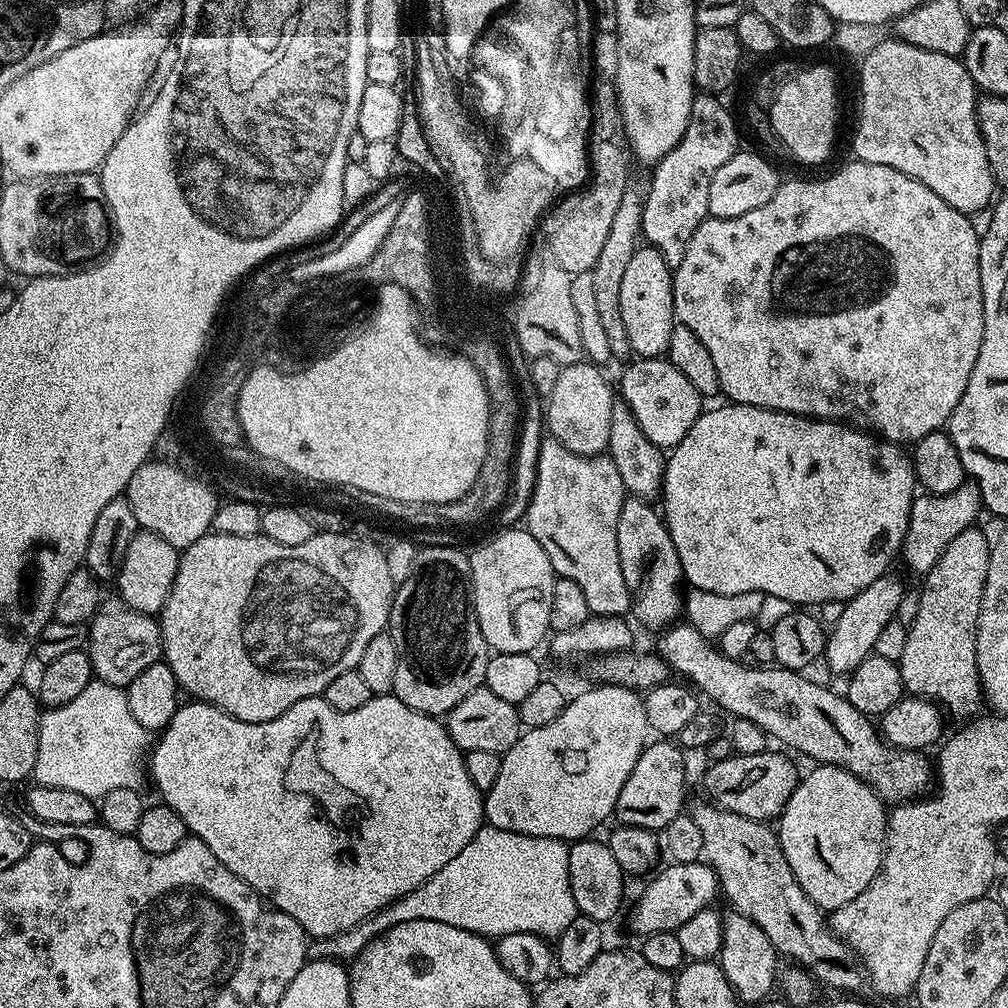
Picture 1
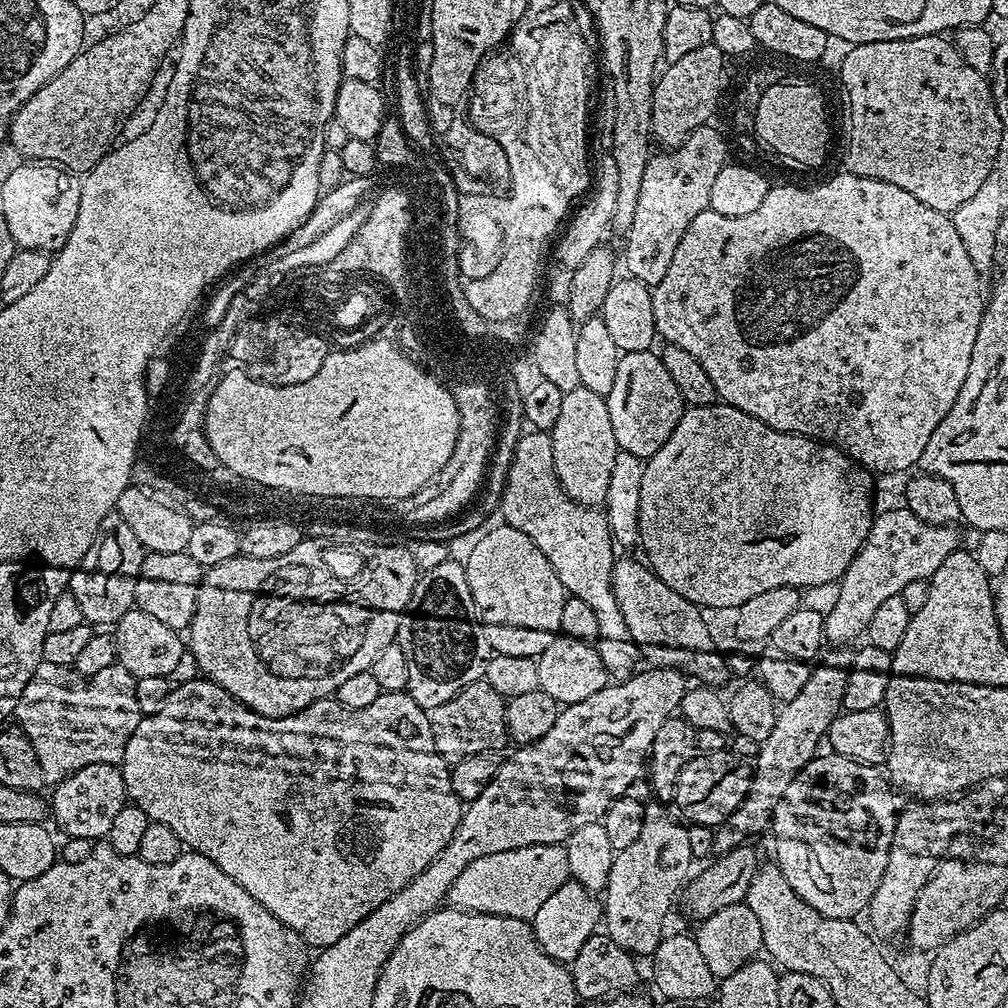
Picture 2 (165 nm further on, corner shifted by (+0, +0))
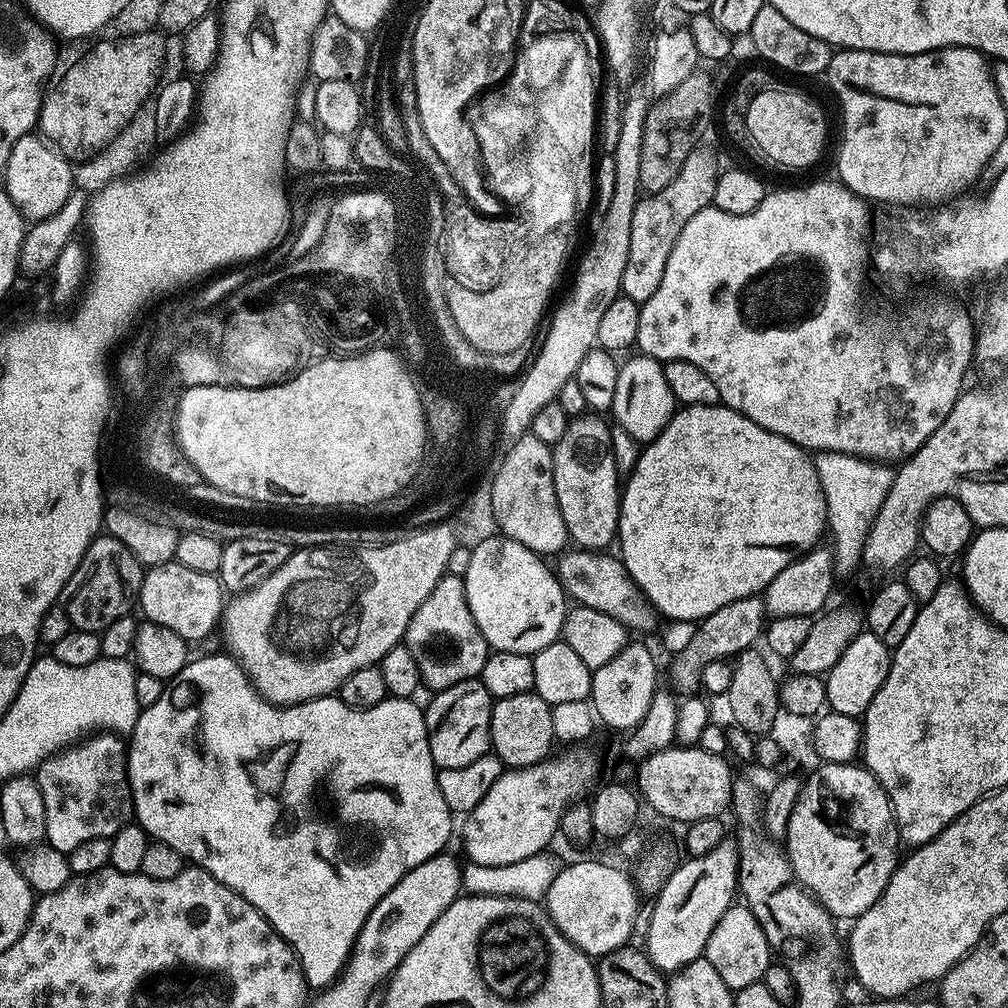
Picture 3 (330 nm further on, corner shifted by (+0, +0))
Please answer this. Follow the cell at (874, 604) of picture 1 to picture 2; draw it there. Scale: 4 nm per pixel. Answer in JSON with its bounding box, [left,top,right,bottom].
[712,650,854,857]

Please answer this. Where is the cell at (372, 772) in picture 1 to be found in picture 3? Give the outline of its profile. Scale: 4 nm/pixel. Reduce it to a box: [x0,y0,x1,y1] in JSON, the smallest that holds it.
[126,654,454,990]

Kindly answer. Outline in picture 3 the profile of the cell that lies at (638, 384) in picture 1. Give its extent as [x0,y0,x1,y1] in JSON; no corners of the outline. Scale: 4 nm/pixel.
[610,354,677,442]

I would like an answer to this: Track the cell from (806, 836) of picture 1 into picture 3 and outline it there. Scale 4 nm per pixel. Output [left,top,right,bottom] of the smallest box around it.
[786,762,901,922]

